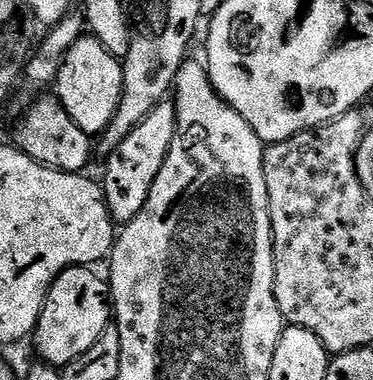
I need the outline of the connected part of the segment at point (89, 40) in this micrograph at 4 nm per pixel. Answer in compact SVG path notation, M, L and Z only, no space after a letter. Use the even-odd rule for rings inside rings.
M94 34L80 36L67 51L57 77L57 96L63 109L71 115L71 121L81 126L81 130L89 134L102 134L113 122L124 94L123 66L124 61Z

